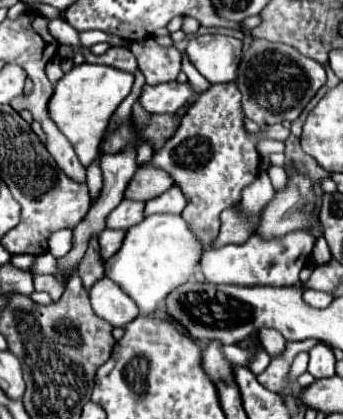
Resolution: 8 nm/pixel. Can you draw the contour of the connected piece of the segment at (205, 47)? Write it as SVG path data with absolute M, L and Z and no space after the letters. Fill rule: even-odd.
M197 35L189 39L187 57L211 83L229 83L237 77L241 41L227 35Z

